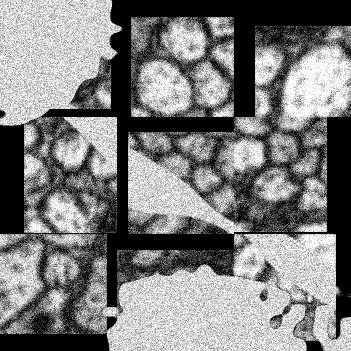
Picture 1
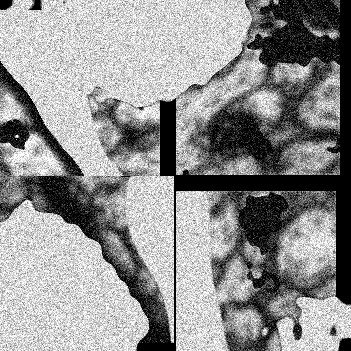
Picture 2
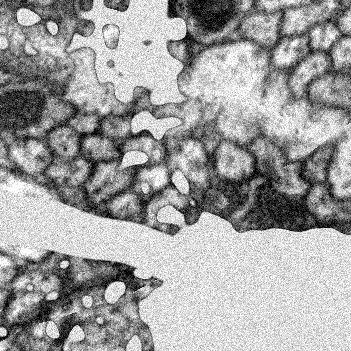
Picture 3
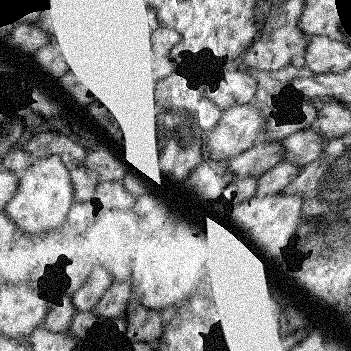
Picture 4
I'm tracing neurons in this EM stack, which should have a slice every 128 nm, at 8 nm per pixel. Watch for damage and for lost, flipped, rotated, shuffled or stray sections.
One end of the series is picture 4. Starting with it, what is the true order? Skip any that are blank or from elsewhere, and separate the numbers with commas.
4, 3, 1, 2

